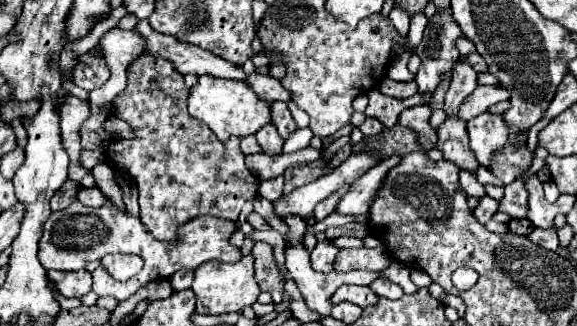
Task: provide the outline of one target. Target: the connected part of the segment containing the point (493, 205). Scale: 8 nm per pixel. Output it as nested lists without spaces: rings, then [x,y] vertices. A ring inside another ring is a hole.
[[[485,196],[485,198],[479,198],[479,206],[473,210],[473,216],[481,224],[487,224],[497,210],[499,210],[499,202],[493,200],[493,198],[489,198],[489,196]]]

